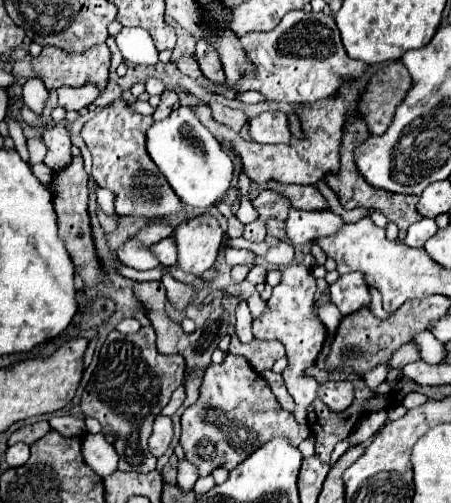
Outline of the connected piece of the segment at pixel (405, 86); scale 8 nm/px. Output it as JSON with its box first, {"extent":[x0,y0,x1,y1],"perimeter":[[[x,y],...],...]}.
{"extent":[359,60,411,134],"perimeter":[[[397,60],[373,76],[363,92],[359,110],[371,134],[383,134],[395,114],[395,106],[405,98],[411,86],[409,70]]]}

